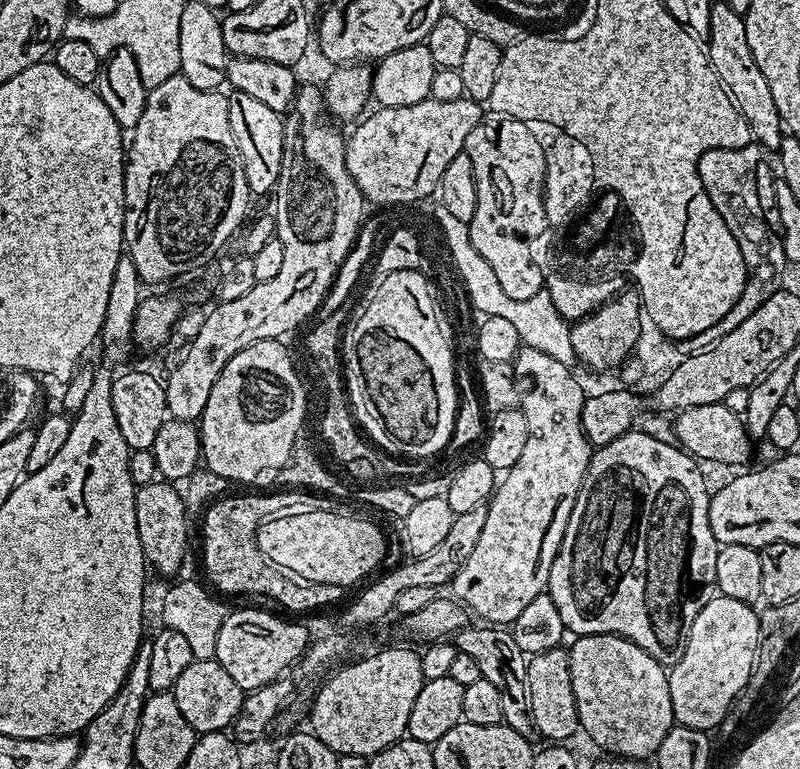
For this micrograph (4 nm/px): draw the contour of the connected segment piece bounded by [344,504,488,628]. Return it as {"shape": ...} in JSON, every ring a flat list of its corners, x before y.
{"shape":[[487,504,474,506,474,510,466,510,466,514,456,516,450,526,450,531,446,533,446,538,430,554,422,554,405,559,405,564,400,564,397,568,392,568,381,580,373,579,369,588,361,587,356,597,352,600,352,605,344,612,344,624,348,628,368,628,371,624,376,624,379,620,384,620,396,606,398,594,402,590,413,588,414,586,430,586,437,590,442,586,451,585,452,579,456,576,456,571,470,558,474,546,478,542,478,534,482,534,482,526,486,526]]}

